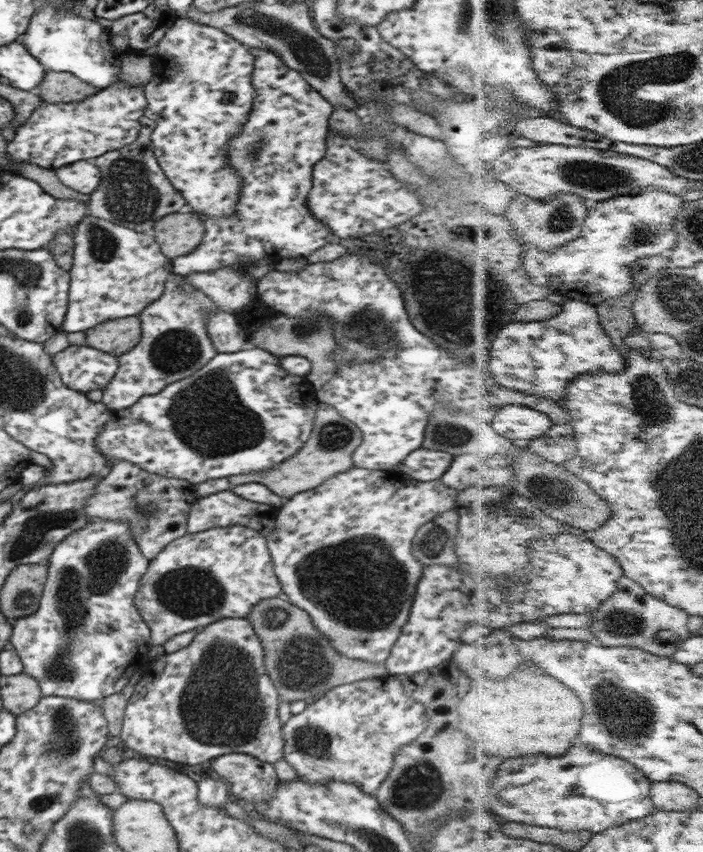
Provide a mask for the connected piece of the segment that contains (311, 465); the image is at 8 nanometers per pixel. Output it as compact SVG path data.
M319 403L310 438L304 443L302 450L285 460L284 464L280 464L278 468L271 468L270 472L251 472L250 474L229 476L228 482L232 485L252 482L265 484L281 498L292 498L294 494L316 488L330 476L350 470L353 467L353 452L362 442L362 437L360 429L340 416L334 407L326 403Z

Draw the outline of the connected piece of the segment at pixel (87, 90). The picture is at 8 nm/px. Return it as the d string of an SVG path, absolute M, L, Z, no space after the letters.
M48 72L39 84L36 93L48 104L72 103L84 100L100 91L100 87L88 84L71 72Z

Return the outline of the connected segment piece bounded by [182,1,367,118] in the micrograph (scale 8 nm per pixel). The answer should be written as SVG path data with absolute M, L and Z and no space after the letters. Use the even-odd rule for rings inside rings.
M260 1L230 6L218 12L201 12L192 4L188 9L187 16L182 17L188 17L200 24L220 28L222 32L233 36L248 47L273 50L274 53L280 55L288 68L291 68L292 71L298 71L301 77L316 92L319 92L333 108L348 107L348 109L354 109L360 118L365 117L365 114L367 115L363 104L358 104L351 92L348 92L348 89L342 84L339 75L339 59L335 55L335 44L333 40L324 38L314 29L312 18L308 13L308 5L305 2L286 4L279 1L275 4L266 4Z

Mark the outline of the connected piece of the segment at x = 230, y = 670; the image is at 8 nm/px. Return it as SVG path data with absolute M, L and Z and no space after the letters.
M246 618L218 620L218 622L214 622L213 624L202 628L202 632L199 632L194 637L194 640L185 648L171 654L165 653L163 656L155 658L151 662L147 662L140 680L136 683L133 695L129 698L125 708L125 716L120 734L123 740L122 747L131 748L131 750L135 750L146 756L175 760L186 766L202 764L202 762L208 762L219 756L232 753L247 754L262 762L269 762L270 764L282 760L284 756L285 740L281 730L283 725L279 718L278 702L280 701L280 698L278 696L277 688L274 686L272 679L268 676L266 668L264 668L264 660L266 660L266 654L264 653L262 643L256 636L252 623Z

